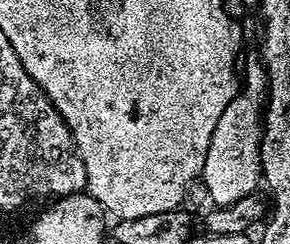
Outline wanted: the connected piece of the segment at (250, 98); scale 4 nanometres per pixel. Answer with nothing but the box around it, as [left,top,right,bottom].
[201,55,267,207]

